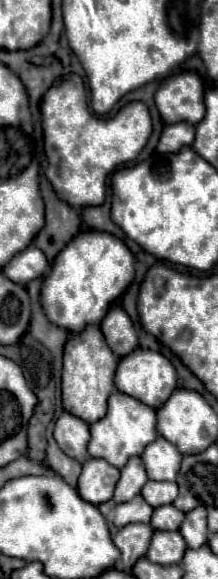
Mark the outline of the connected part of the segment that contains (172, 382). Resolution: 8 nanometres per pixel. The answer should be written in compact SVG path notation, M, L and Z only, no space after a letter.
M136 348L132 354L128 354L128 358L120 360L118 370L116 370L116 388L122 394L128 394L128 396L144 402L146 406L158 410L176 388L176 370L170 364L170 360L164 358L160 352Z

